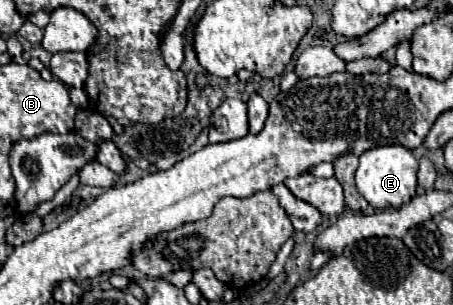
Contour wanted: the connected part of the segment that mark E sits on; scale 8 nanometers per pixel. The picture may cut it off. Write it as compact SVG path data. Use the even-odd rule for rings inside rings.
M385 145L365 151L359 157L359 167L355 173L357 189L367 199L367 203L379 211L397 209L409 203L417 191L417 159L403 145Z

